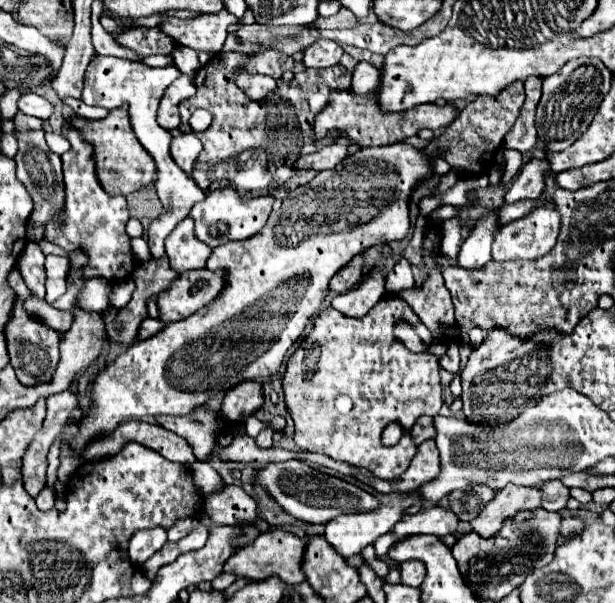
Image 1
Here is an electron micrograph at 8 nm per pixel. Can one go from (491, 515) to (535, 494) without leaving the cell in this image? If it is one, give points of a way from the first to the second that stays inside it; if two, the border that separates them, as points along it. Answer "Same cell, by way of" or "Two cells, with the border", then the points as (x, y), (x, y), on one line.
Same cell, by way of (513, 503)

